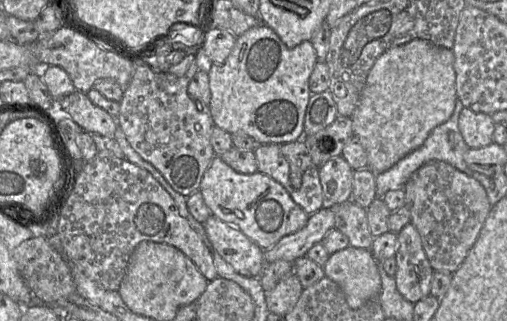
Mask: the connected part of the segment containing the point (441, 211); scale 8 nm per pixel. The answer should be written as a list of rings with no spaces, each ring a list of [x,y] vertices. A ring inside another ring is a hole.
[[[429,162],[404,185],[411,222],[397,233],[395,281],[399,293],[415,304],[430,295],[434,271],[453,274],[476,242],[491,205],[484,187],[453,166]]]

